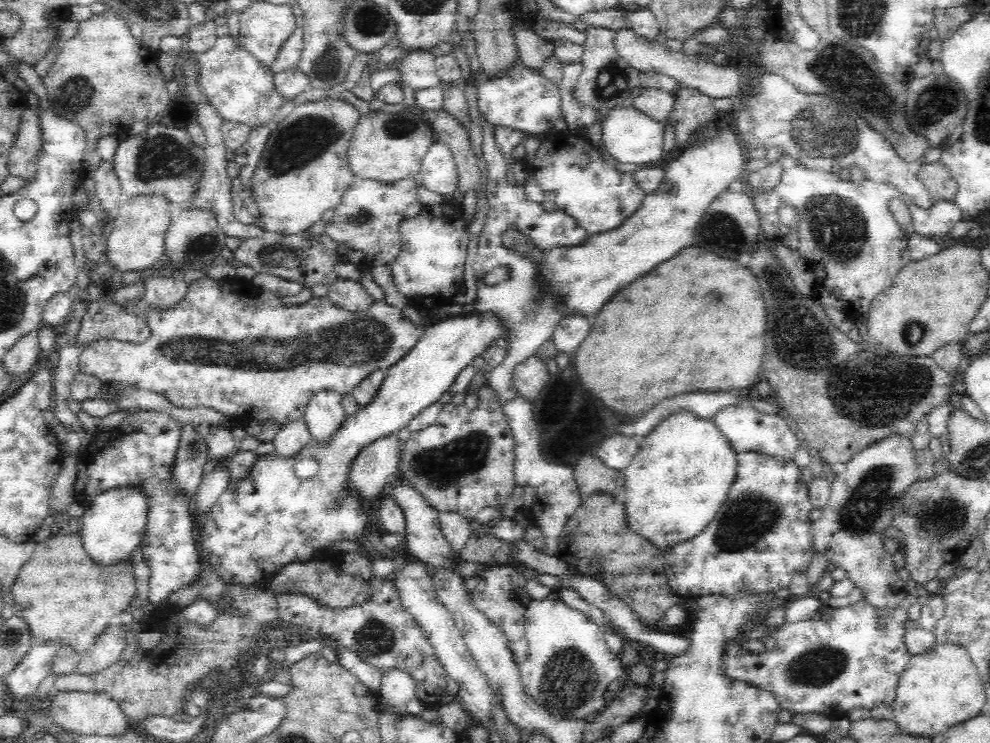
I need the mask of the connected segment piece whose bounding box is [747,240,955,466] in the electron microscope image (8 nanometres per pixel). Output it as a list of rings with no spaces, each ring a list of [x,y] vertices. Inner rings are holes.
[[[764,240],[757,245],[757,248],[750,253],[751,259],[747,264],[749,270],[754,274],[756,281],[759,283],[759,288],[762,290],[762,295],[766,301],[767,310],[767,325],[766,325],[766,352],[763,359],[763,364],[758,374],[757,380],[766,380],[773,388],[773,392],[778,397],[781,406],[784,407],[788,414],[788,418],[792,422],[793,427],[796,429],[800,436],[806,441],[807,447],[813,452],[814,457],[822,462],[825,466],[836,464],[836,462],[843,462],[846,464],[850,462],[854,454],[866,450],[866,448],[888,438],[888,436],[906,436],[908,438],[916,434],[916,426],[922,418],[926,418],[927,414],[936,408],[947,395],[949,386],[953,383],[955,376],[953,373],[948,374],[935,364],[932,356],[928,357],[910,357],[899,356],[884,349],[880,348],[880,344],[874,343],[872,340],[869,342],[857,343],[850,340],[848,335],[838,330],[827,317],[825,310],[816,303],[813,296],[805,297],[800,294],[794,287],[792,280],[788,277],[788,273],[784,270],[783,266],[776,261],[774,257],[774,250],[771,246],[767,245]]]

